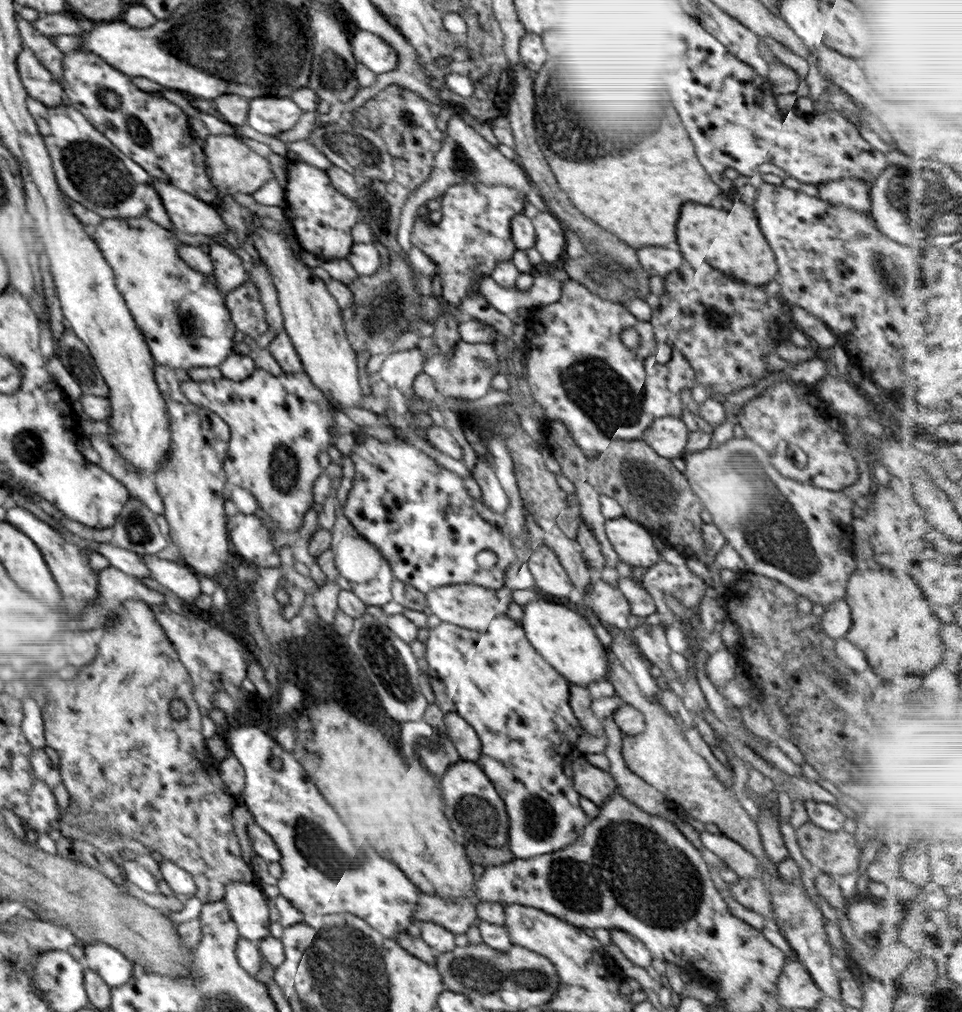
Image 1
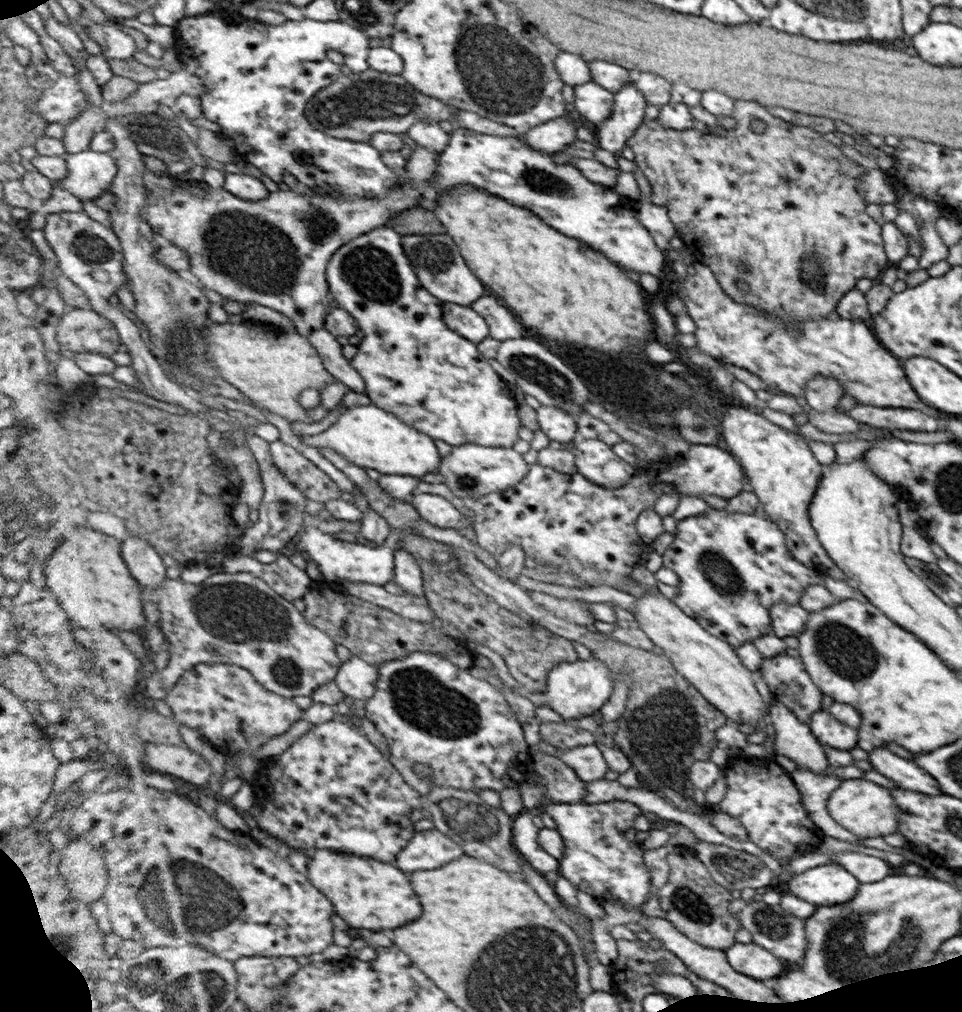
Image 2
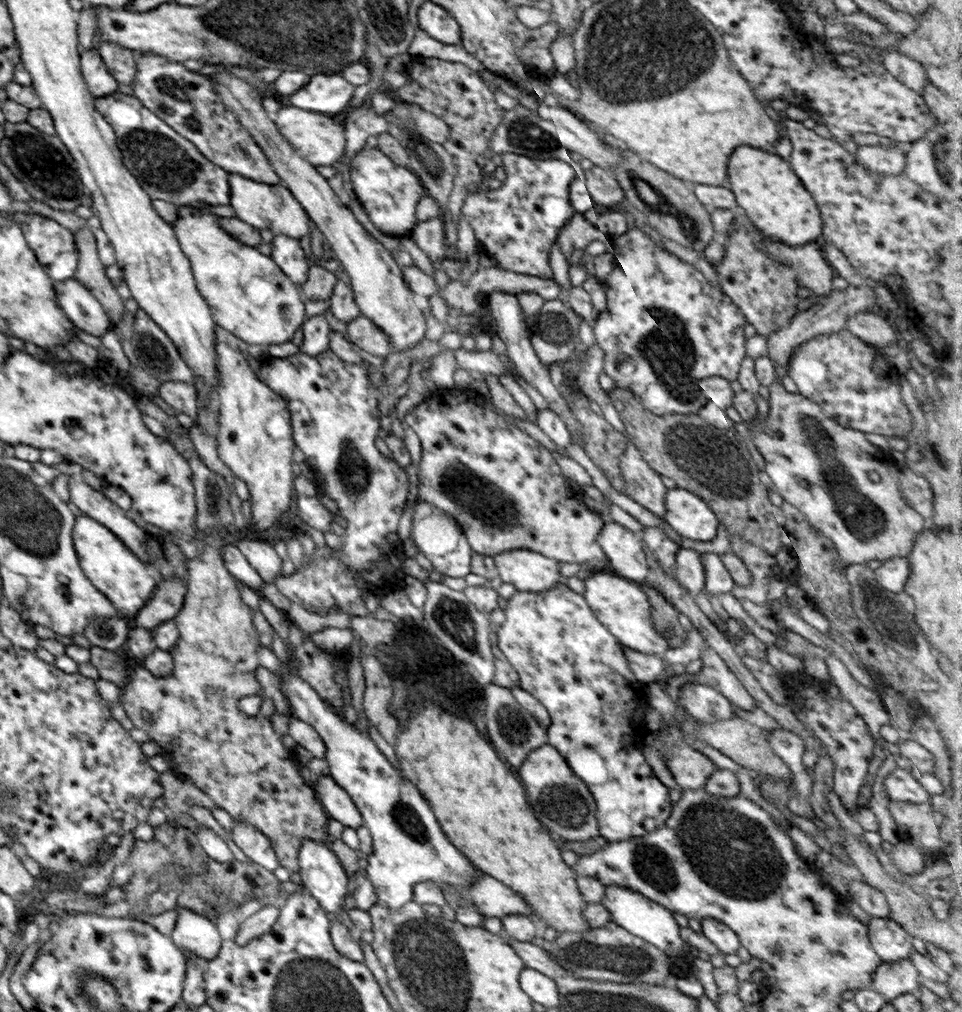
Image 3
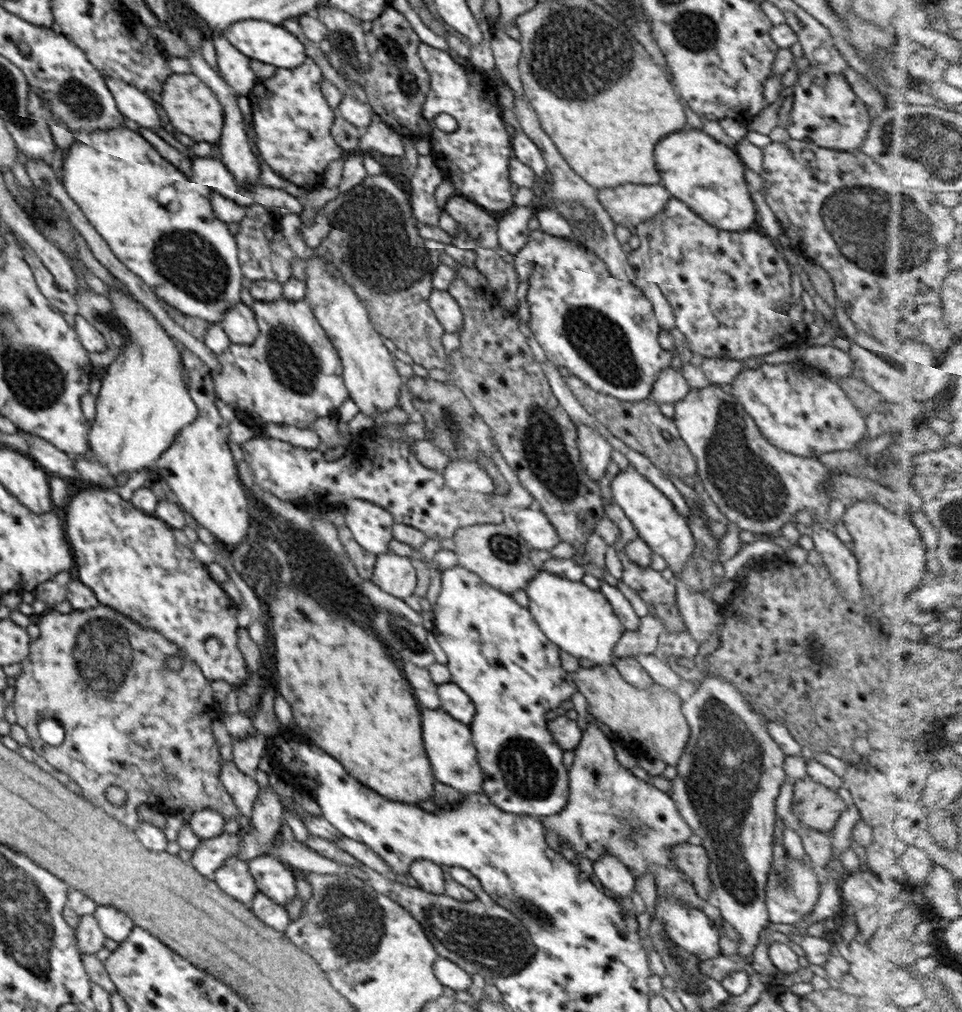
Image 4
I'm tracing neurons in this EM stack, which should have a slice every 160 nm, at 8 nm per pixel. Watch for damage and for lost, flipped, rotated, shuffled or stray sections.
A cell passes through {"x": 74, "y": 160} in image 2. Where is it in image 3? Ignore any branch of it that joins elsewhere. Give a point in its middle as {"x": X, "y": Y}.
{"x": 893, "y": 944}

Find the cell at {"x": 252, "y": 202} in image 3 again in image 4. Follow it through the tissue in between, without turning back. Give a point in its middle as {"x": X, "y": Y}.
{"x": 136, "y": 106}

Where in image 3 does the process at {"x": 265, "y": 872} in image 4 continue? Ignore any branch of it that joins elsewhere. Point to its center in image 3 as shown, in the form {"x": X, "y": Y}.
{"x": 320, "y": 873}

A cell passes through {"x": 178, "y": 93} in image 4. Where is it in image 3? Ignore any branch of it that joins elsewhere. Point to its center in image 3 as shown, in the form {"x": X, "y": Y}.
{"x": 321, "y": 140}

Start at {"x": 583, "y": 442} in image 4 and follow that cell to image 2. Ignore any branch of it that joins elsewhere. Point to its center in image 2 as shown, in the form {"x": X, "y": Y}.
{"x": 406, "y": 572}

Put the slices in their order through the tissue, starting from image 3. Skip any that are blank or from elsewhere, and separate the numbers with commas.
3, 1, 2, 4

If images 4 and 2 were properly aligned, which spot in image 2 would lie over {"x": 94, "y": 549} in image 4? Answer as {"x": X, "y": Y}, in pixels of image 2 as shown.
{"x": 855, "y": 352}

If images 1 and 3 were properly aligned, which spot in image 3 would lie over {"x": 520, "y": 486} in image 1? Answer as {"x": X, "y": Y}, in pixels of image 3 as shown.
{"x": 590, "y": 452}

